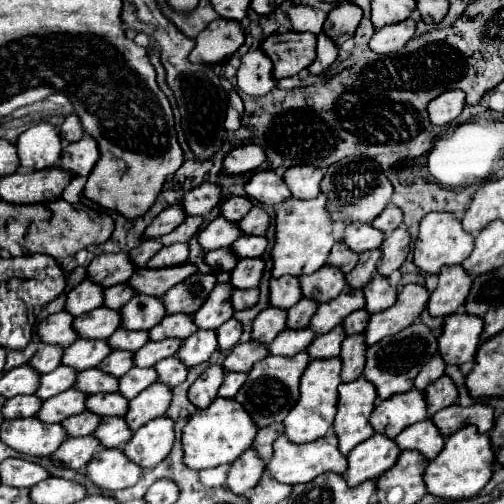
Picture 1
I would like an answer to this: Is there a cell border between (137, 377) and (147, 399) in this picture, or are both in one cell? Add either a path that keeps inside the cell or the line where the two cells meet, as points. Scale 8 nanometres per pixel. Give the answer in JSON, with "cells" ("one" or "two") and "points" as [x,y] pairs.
{"cells":"two","points":[[129,401],[136,398],[142,390],[148,389],[148,386],[157,381]]}

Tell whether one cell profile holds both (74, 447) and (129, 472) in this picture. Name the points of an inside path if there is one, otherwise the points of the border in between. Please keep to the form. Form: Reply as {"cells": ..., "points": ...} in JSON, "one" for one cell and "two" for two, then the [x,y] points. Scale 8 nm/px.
{"cells":"two","points":[[84,471],[85,467],[88,465],[88,462],[90,462],[90,460],[92,460],[92,458],[96,456],[96,454],[101,450],[101,447]]}

